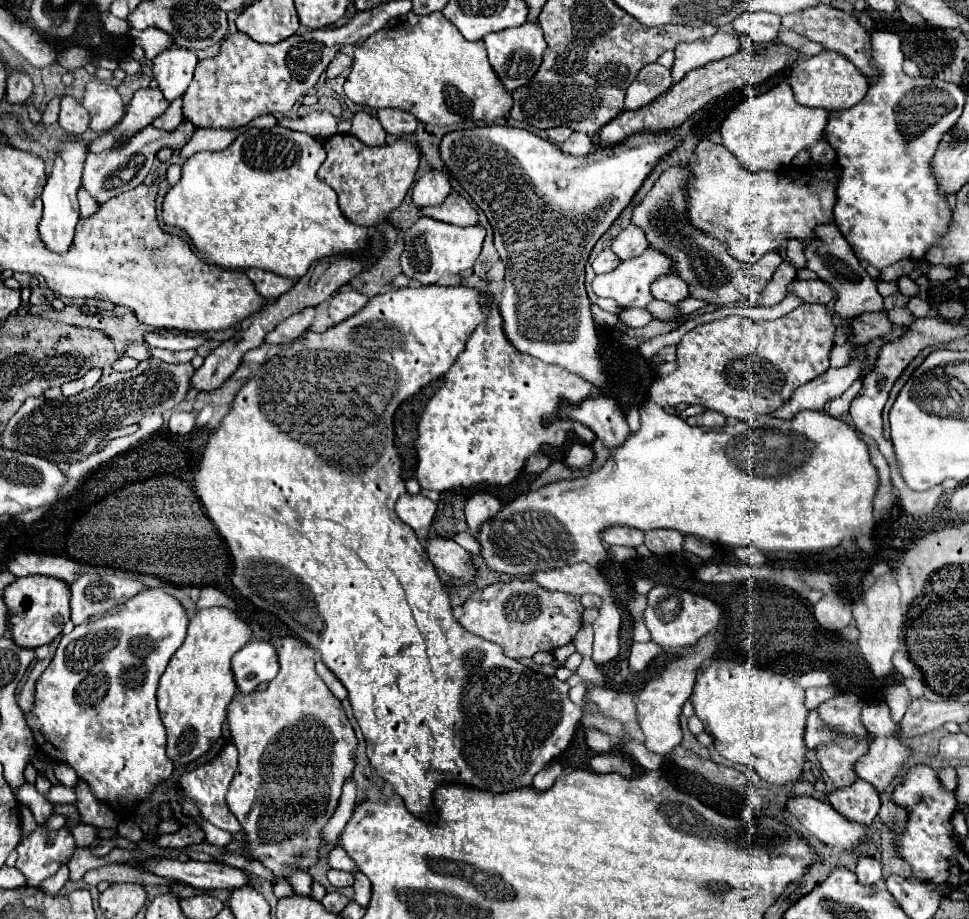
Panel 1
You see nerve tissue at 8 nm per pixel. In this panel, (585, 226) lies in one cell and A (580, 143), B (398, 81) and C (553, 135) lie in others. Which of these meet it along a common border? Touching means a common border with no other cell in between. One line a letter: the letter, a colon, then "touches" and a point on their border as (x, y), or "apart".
A: touches (576, 155)
B: touches (481, 124)
C: touches (553, 142)

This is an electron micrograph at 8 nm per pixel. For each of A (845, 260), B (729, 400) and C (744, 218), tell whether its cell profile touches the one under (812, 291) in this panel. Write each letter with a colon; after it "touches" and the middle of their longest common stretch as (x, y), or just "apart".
A: touches (829, 285)
B: touches (814, 303)
C: apart

